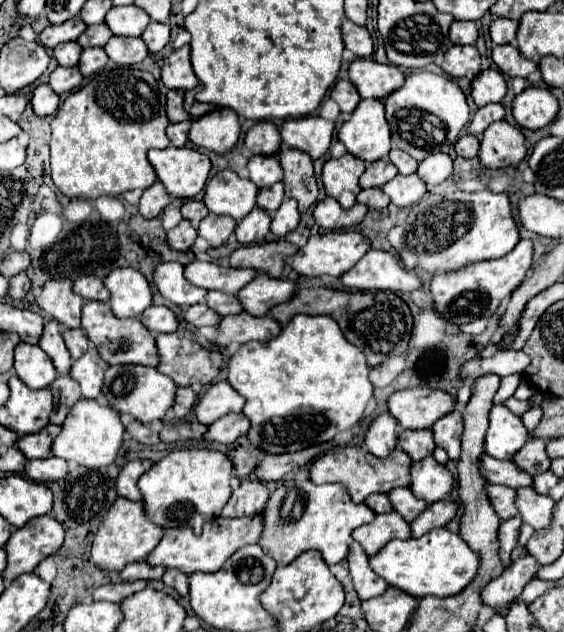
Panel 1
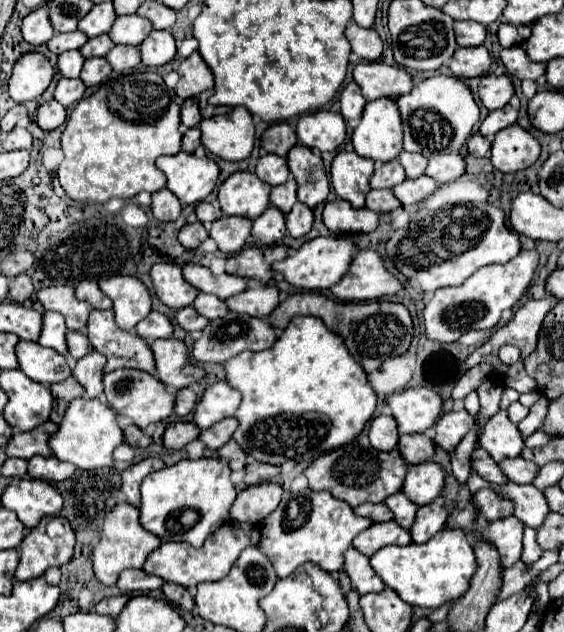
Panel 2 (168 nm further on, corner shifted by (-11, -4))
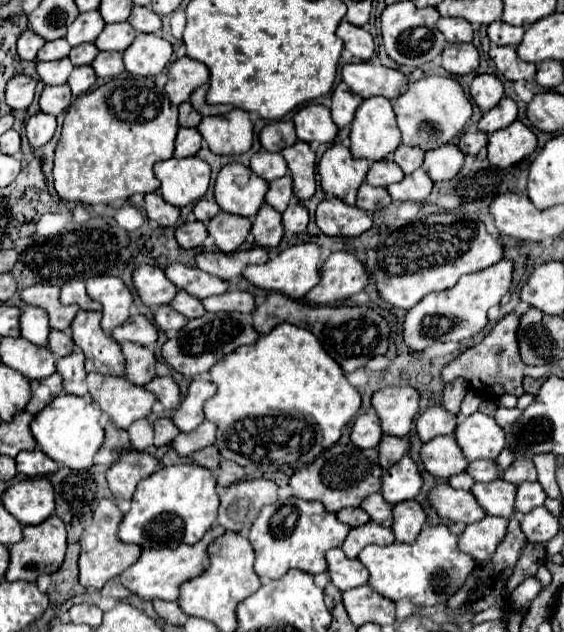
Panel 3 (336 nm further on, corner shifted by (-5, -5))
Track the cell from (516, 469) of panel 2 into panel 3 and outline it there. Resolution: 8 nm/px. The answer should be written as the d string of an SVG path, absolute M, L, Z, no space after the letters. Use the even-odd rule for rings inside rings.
M475 460L475 462L469 462L465 472L475 482L493 482L493 480L499 478L499 470L497 470L497 464L493 460Z

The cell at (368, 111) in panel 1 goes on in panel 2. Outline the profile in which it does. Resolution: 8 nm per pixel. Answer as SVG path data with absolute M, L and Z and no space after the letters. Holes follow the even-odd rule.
M377 99L365 105L361 123L353 131L355 153L373 161L391 161L403 151L403 129L395 101Z

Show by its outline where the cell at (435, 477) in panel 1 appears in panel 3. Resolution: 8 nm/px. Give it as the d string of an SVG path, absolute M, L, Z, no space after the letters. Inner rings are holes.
M405 456L401 458L401 462L397 462L397 466L391 466L381 476L381 496L389 504L397 504L401 500L415 498L421 490L421 484L423 478L417 470L417 464L409 456Z

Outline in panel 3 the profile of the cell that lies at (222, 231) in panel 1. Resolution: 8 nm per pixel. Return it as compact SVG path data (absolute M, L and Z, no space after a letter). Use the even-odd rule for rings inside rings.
M219 212L217 218L213 218L207 226L209 236L213 236L215 246L229 254L235 252L247 238L249 230L251 230L251 220L243 218L243 216L233 216L227 212Z

